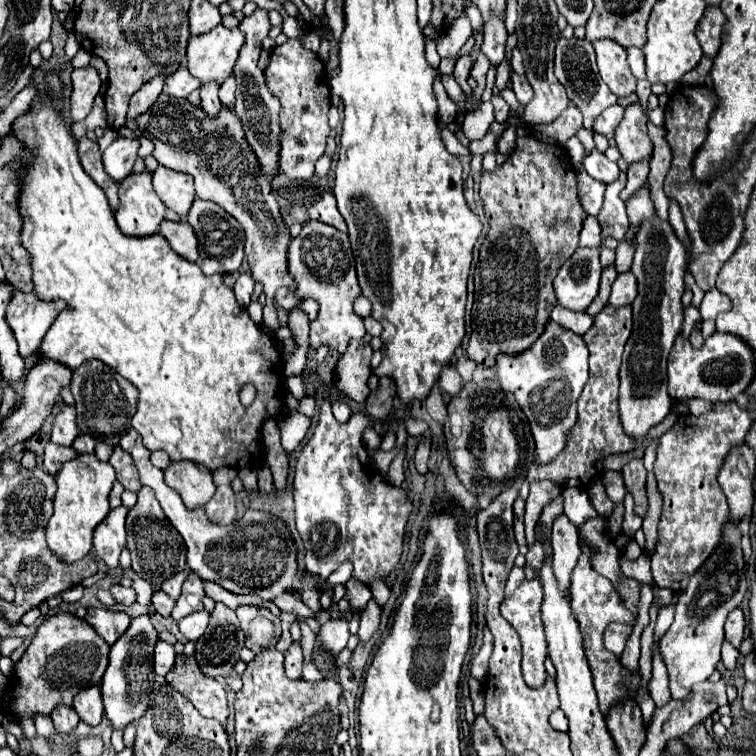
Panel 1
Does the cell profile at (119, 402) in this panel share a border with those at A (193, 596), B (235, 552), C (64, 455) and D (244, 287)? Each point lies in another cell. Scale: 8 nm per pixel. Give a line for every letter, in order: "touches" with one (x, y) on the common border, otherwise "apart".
A: apart
B: touches (122, 435)
C: apart
D: apart

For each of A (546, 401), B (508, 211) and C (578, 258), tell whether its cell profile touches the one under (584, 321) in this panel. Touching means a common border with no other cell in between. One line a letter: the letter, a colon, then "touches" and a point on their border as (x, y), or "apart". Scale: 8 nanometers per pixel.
A: touches (565, 327)
B: touches (551, 310)
C: touches (570, 308)

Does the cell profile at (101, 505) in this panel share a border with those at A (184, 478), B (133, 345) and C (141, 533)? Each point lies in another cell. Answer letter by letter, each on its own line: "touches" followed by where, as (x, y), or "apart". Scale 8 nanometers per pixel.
A: apart
B: apart
C: apart

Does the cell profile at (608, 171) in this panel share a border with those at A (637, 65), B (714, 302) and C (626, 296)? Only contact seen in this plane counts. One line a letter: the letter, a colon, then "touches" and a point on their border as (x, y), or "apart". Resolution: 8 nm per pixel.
A: apart
B: apart
C: apart

